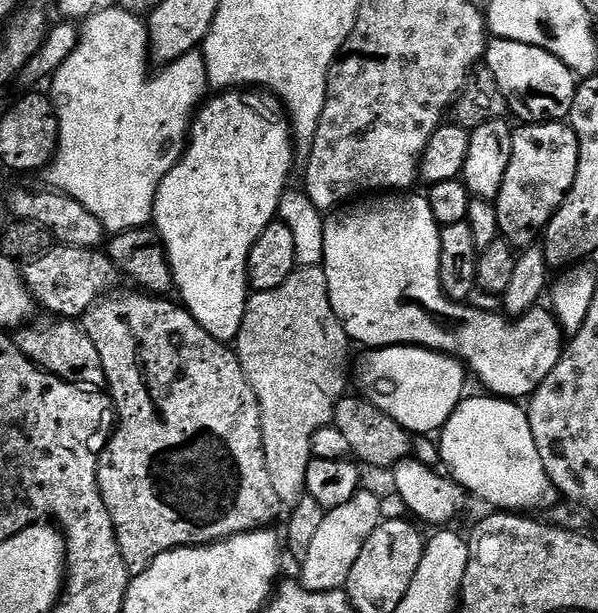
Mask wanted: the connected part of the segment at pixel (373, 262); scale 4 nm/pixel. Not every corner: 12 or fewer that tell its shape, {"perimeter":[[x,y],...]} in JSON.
{"perimeter":[[426,194],[326,216],[347,338],[454,355],[530,397],[565,354],[550,310],[508,317],[439,284]]}

